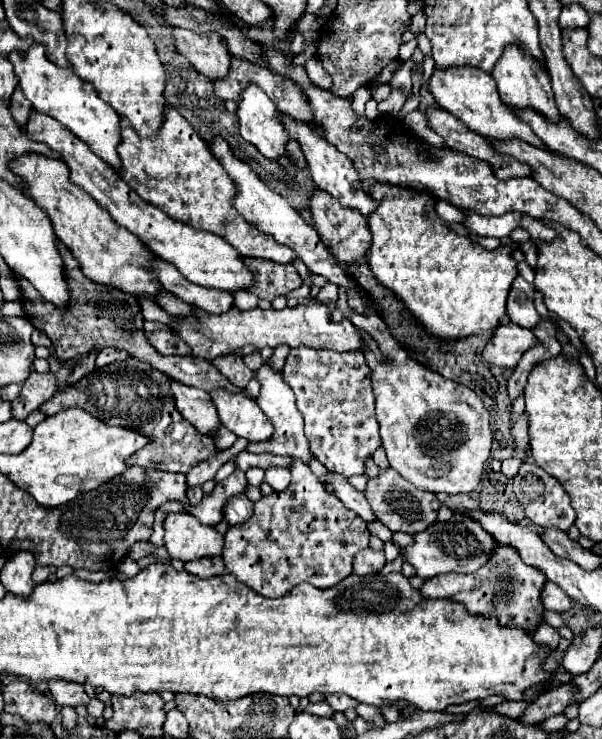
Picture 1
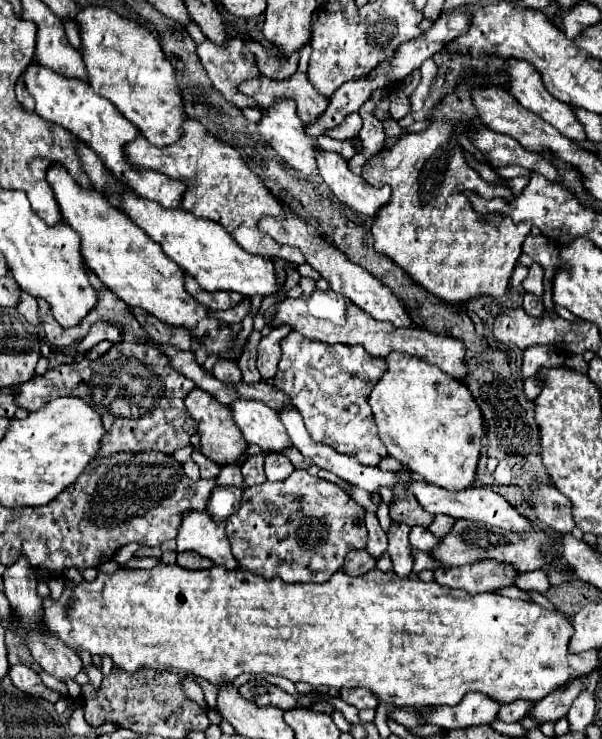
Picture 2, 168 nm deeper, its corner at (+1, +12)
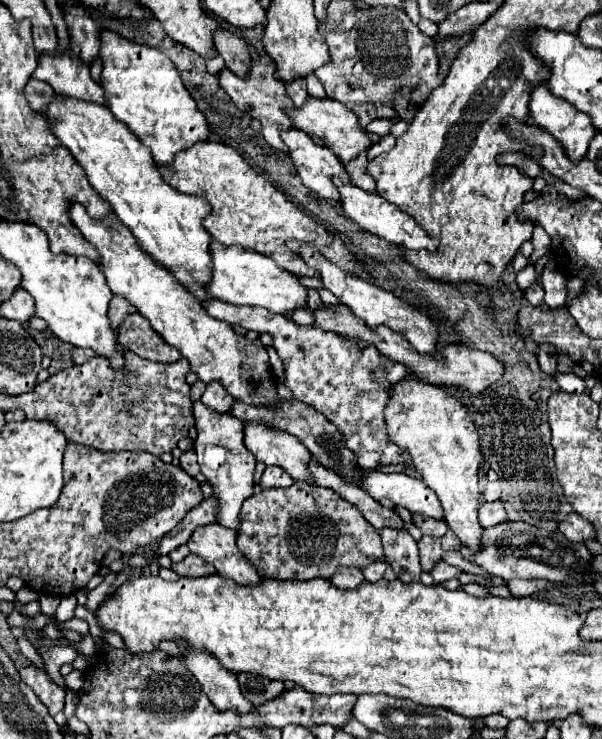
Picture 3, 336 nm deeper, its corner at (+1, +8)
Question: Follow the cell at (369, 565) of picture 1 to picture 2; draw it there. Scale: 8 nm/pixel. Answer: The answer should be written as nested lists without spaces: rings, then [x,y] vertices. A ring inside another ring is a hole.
[[[362,548],[362,550],[352,550],[352,552],[348,552],[342,570],[348,572],[348,574],[352,574],[352,576],[360,576],[360,574],[372,570],[372,568],[376,568],[376,558],[372,558],[372,556],[368,554],[368,550]]]

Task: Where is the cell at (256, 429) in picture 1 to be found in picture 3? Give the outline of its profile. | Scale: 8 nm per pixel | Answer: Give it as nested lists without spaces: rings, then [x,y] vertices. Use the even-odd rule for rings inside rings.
[[[246,424],[244,444],[258,462],[280,466],[294,480],[316,484],[314,476],[308,472],[312,454],[308,452],[308,448],[304,448],[304,444],[300,444],[300,440],[296,440],[296,436],[264,428],[264,424]]]

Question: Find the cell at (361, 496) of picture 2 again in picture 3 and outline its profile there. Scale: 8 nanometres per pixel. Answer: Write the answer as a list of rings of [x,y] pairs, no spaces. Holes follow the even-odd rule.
[[[380,530],[384,552],[388,554],[388,564],[394,568],[396,576],[402,582],[420,580],[420,558],[418,558],[418,544],[410,536],[408,530]]]

